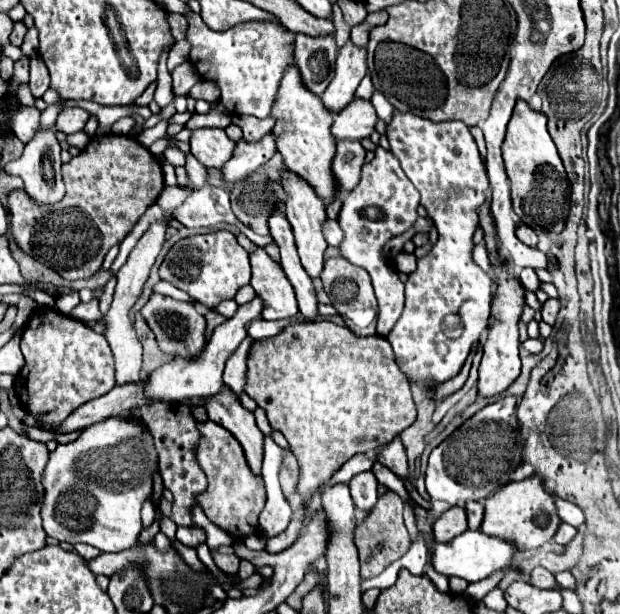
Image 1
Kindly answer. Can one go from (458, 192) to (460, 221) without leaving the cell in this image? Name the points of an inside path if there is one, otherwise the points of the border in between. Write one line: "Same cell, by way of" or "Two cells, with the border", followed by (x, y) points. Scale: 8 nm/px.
Same cell, by way of (456, 207)

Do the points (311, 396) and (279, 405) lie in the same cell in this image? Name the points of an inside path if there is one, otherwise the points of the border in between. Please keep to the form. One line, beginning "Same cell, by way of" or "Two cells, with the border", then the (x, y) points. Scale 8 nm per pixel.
Same cell, by way of (292, 400)

